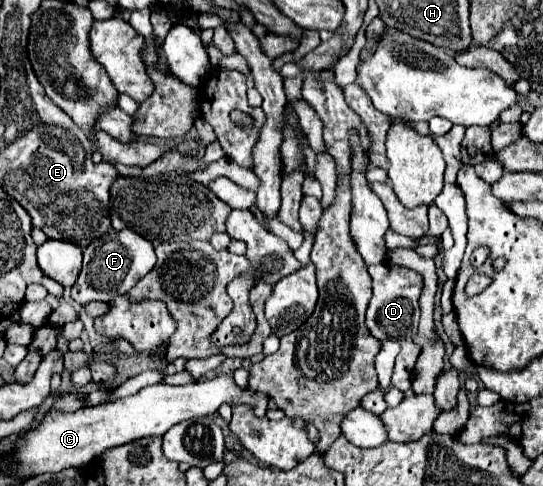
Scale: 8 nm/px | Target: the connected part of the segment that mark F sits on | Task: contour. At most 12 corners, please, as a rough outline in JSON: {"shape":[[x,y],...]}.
{"shape":[[110,232],[84,250],[80,304],[130,292],[156,264],[152,242]]}

